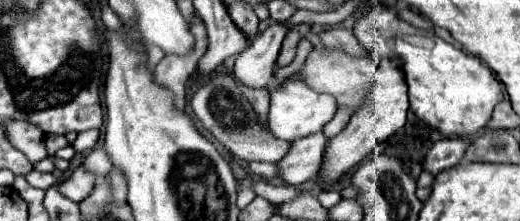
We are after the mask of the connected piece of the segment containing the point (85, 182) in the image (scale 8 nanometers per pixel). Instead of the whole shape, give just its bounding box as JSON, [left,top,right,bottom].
[57,166,95,202]

